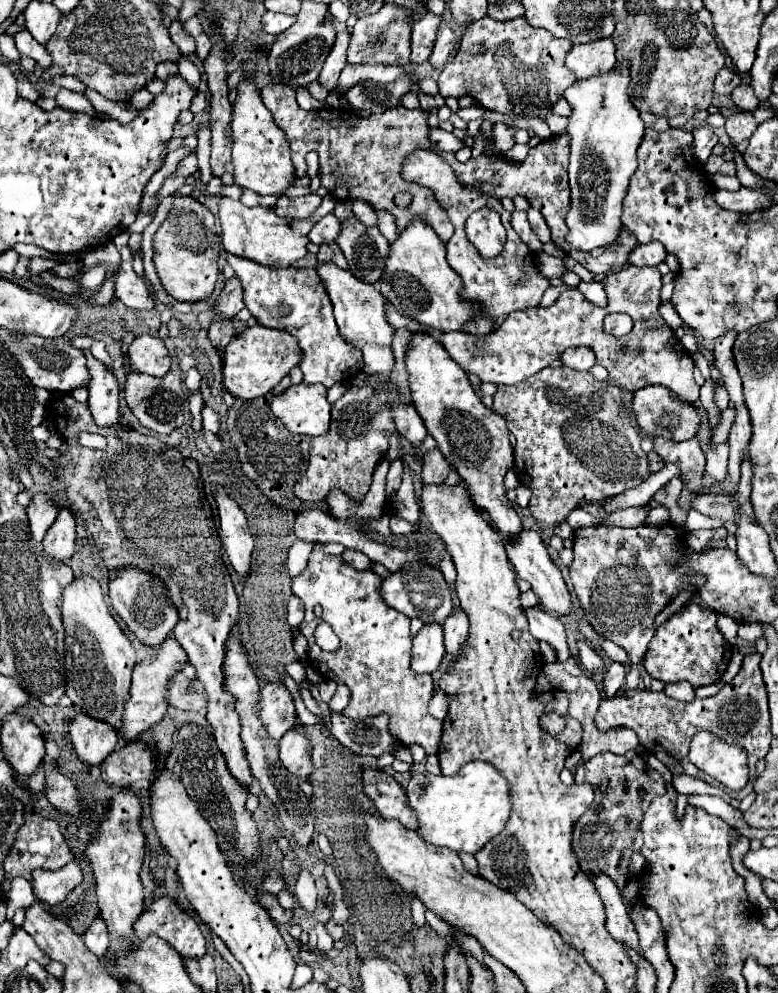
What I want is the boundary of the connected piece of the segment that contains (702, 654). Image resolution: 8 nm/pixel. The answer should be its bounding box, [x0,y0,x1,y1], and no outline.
[644,603,732,689]

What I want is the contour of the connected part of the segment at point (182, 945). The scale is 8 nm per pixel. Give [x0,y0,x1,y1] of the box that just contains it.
[134,897,206,957]

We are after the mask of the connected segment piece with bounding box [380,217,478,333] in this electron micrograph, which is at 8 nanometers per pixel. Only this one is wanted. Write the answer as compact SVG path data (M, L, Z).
M416 217L408 227L398 233L398 239L390 245L384 275L380 277L380 293L394 305L404 317L416 319L418 323L432 327L440 333L460 331L468 319L474 319L478 309L472 303L460 299L462 279L446 261L444 241Z

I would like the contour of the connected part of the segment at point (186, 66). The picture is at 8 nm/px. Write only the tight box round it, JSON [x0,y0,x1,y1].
[177,55,201,89]

